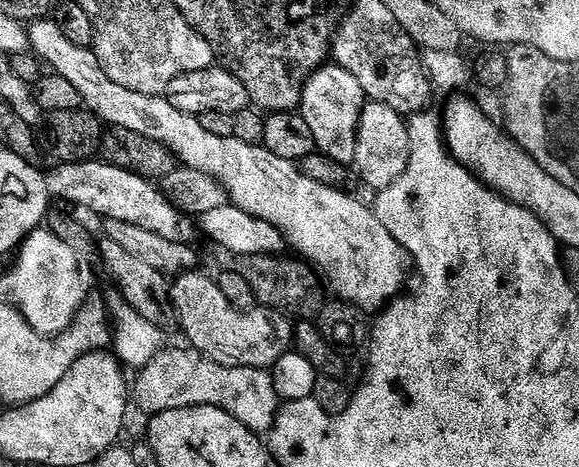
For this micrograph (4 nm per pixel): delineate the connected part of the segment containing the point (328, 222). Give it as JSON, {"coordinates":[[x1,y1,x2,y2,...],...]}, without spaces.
{"coordinates":[[37,20,28,27,29,35,29,50,32,53,37,53,43,61,46,62,48,69,54,74,63,76,63,80,68,80,74,88,79,91,79,96,83,96,85,106,92,110,98,118,101,119,102,123,108,124,113,128,127,128,131,132,139,132,139,136,147,136,151,140,159,140,159,144,163,144,168,148,170,152,177,155,178,159,184,165,195,168,201,172,207,172,212,175,213,178,218,178,221,181,221,185,225,187,229,192,229,196,232,205,238,206,243,212,247,212,251,216,255,216,261,220,267,220,273,226,277,227,285,236,285,241,290,247,294,246,296,253,300,255,304,261,312,264,319,271,322,279,327,283,328,289,333,290,338,299,342,302,352,302,354,306,358,306,360,310,366,312,377,312,382,309,387,303,391,302,402,290,401,285,405,282,405,262,407,266,407,255,405,249,398,244,393,236,381,224,379,220,373,214,372,209,368,205,365,206,357,199,357,196,353,194,345,194,341,190,335,188,323,188,323,184,315,184,315,180,308,178,301,170,300,165,283,160,279,156,275,156,269,150,266,150,264,145,252,146,251,144,241,143,239,139,231,137,224,138,223,136,215,136,211,132,206,132,201,123,200,117,184,114,179,112,179,108,175,108,170,104,168,97,165,96,154,96,151,94,140,94,139,92,133,92,131,88,123,88,123,84,115,84,115,80,111,80,111,76,107,76,107,72,101,70,101,65,97,59,97,55,93,53,92,49,84,50,79,48,79,44,71,44,71,40,67,40,67,36,63,36,63,32,57,26,56,21,53,20]]}

